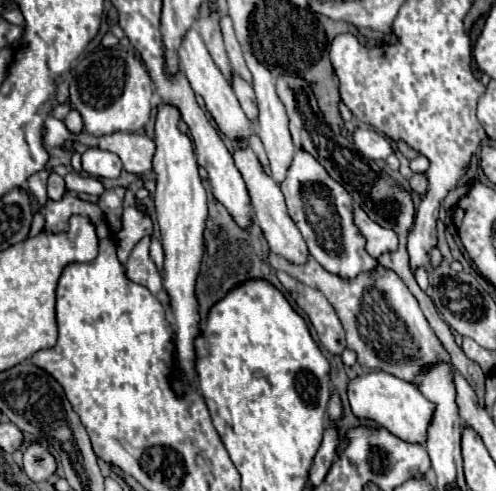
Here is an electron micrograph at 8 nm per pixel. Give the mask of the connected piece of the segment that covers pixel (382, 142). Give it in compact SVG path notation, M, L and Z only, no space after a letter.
M356 127L354 133L352 133L352 139L354 139L356 149L358 149L362 155L370 157L370 159L380 159L380 161L384 161L384 159L392 153L390 141L384 139L380 133L372 131L372 129Z

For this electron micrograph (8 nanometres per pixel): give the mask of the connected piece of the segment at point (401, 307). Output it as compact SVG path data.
M272 253L270 265L276 271L290 273L290 277L294 277L296 281L302 281L304 285L324 293L344 325L348 349L358 355L358 363L362 367L386 371L402 381L414 383L418 365L430 365L430 361L438 361L438 357L446 357L446 361L450 361L448 351L434 335L432 327L418 307L418 301L394 271L378 265L374 271L360 273L354 281L344 281L338 275L322 269L322 265L314 261L312 255L308 257L308 263L292 265L280 255Z

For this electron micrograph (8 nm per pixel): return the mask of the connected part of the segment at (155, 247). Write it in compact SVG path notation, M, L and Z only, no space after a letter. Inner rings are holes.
M152 239L152 245L150 245L150 257L152 257L152 261L156 263L156 267L158 267L160 275L162 275L162 265L164 265L164 251L162 251L162 245L160 245L160 241L156 241L156 239Z

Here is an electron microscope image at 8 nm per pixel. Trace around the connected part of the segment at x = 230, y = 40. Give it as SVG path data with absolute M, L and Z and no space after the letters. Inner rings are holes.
M220 15L220 29L222 29L222 37L224 37L224 45L226 45L226 53L228 53L228 59L230 59L230 65L232 69L242 75L246 81L250 81L250 71L244 63L244 57L242 57L242 49L240 49L240 43L236 41L236 35L234 35L234 27L232 27L232 21L228 15Z

